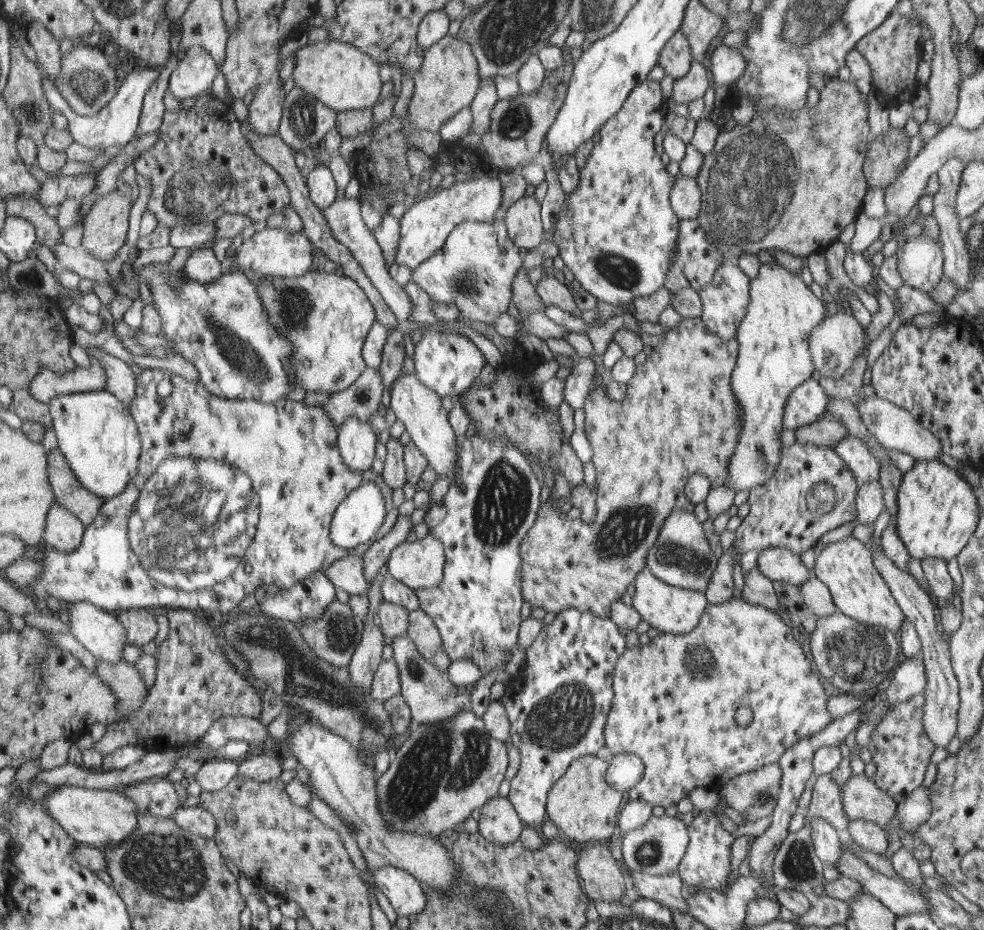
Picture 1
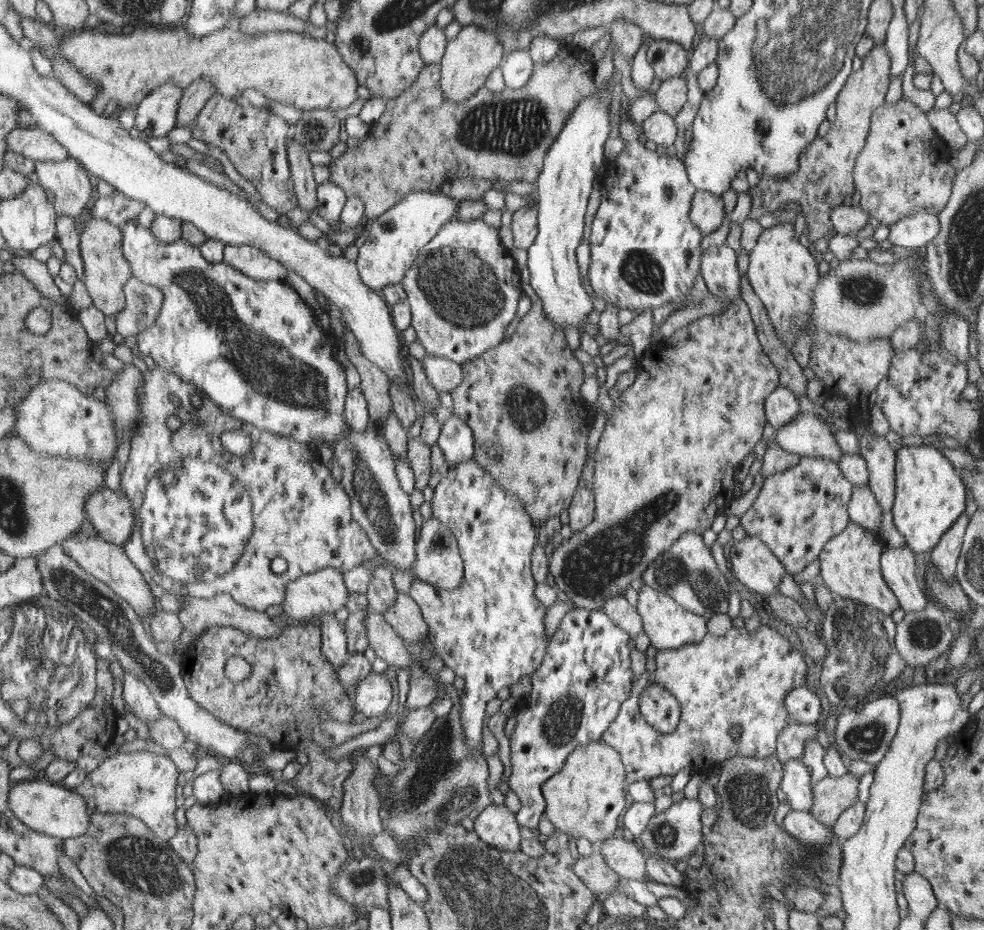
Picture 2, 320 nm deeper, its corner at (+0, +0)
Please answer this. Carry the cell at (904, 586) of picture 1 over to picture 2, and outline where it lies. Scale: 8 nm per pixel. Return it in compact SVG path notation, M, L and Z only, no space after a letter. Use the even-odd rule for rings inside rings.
M868 485L852 486L847 513L850 522L877 535L882 514Z

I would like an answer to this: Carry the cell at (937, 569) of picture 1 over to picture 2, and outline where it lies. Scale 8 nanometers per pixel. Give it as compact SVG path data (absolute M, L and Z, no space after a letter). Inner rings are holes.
M964 513L959 516L956 522L946 533L943 533L938 543L926 554L929 562L936 568L938 577L949 582L955 578L956 560L960 553L962 536L965 533L968 524L968 518Z

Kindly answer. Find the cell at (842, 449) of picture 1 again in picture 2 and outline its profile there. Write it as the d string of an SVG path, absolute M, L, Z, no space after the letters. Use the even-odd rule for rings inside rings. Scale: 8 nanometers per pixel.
M809 412L797 414L797 418L793 418L792 422L787 422L781 429L775 429L774 436L770 442L760 440L753 448L753 462L763 457L770 443L775 443L789 454L797 455L797 458L818 457L837 462L842 456L835 443L834 434Z

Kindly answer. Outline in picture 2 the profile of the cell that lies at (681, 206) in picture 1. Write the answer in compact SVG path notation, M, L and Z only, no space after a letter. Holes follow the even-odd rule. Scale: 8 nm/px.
M705 191L695 192L688 217L700 231L709 234L717 230L723 222L724 214L723 201L721 201L720 195Z

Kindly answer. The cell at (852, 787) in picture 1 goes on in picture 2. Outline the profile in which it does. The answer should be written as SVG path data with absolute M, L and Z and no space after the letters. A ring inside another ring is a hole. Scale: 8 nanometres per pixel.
M846 772L843 776L825 775L817 782L810 783L812 803L810 815L829 827L848 806L857 801L859 778Z

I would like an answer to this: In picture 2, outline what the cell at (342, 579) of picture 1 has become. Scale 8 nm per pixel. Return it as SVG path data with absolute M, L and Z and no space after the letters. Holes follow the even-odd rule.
M327 567L288 584L282 610L291 618L311 622L322 612L334 613L347 600L342 573Z

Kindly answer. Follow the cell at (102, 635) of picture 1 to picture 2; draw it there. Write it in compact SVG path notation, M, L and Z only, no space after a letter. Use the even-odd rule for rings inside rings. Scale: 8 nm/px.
M126 671L123 675L122 699L129 712L143 722L146 728L156 718L162 718L159 707L149 689L136 676Z

